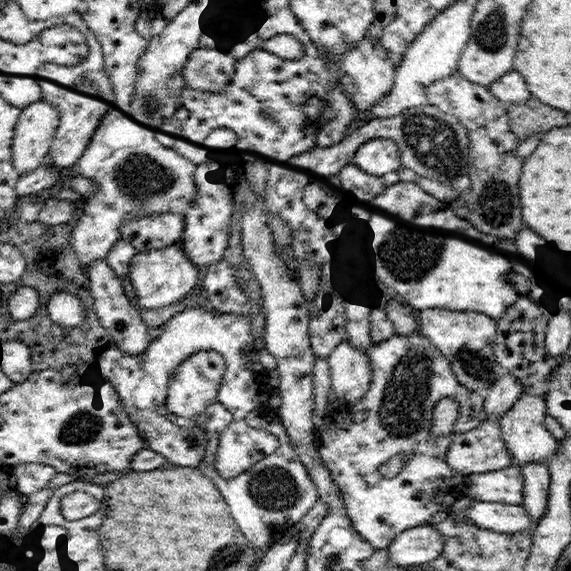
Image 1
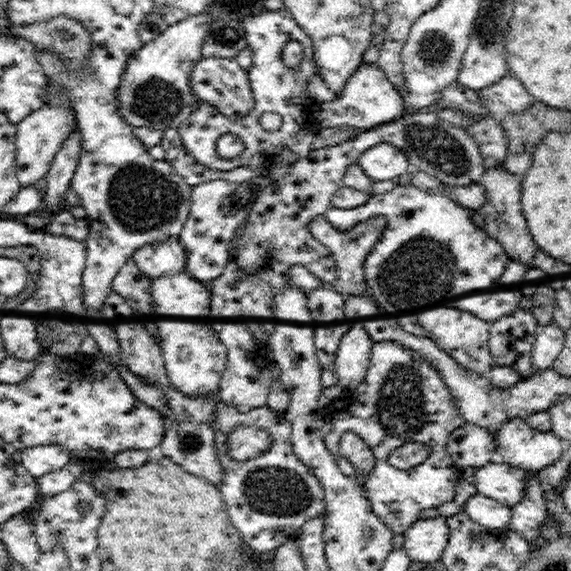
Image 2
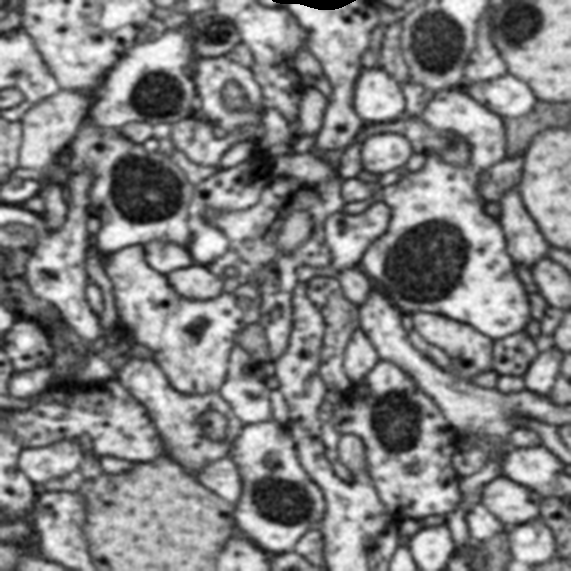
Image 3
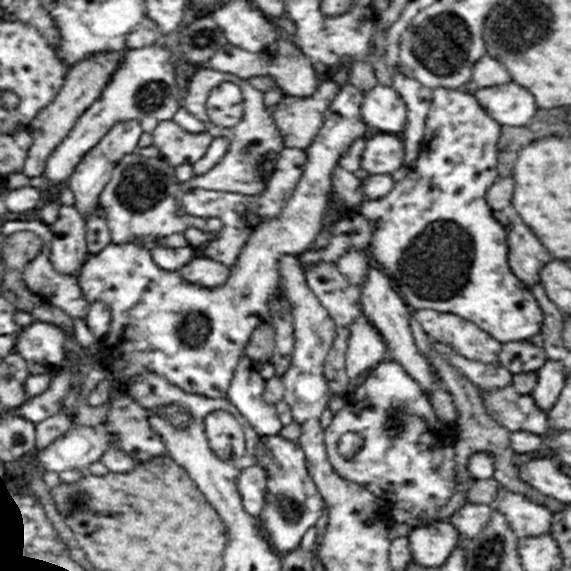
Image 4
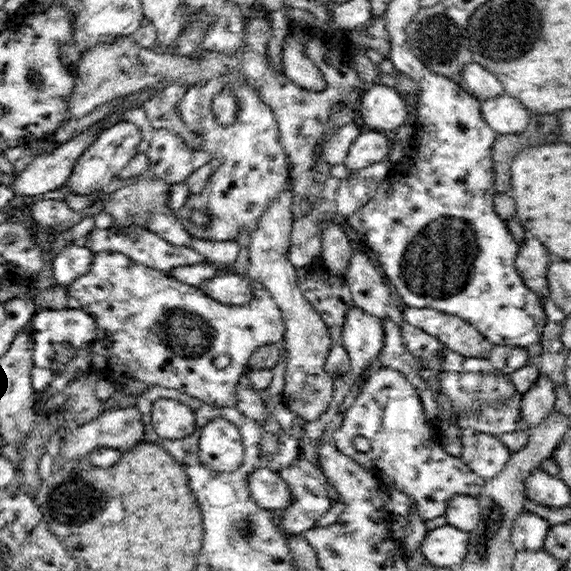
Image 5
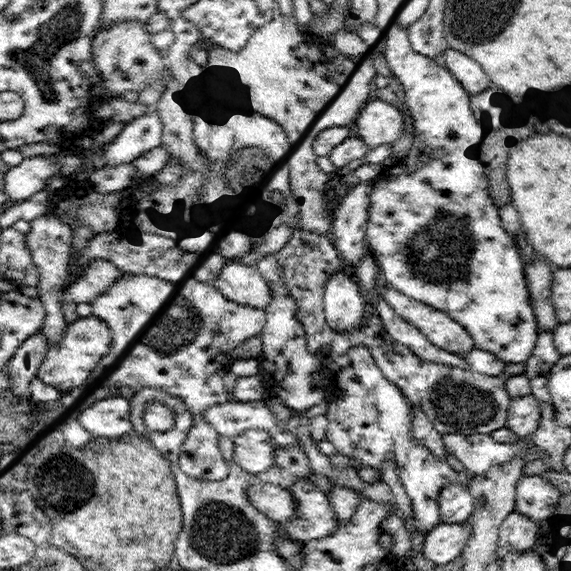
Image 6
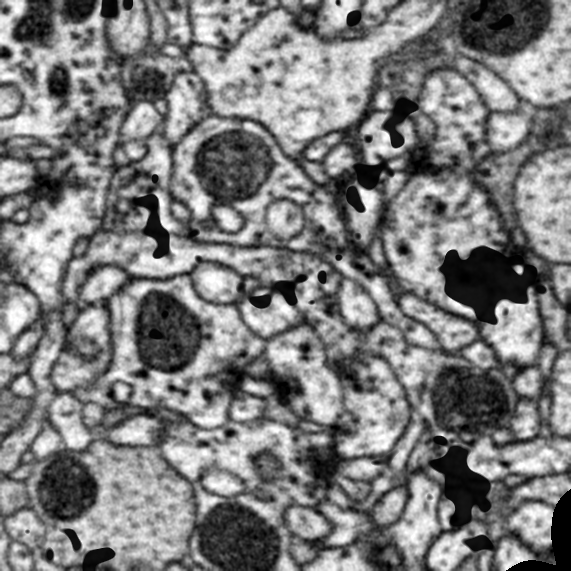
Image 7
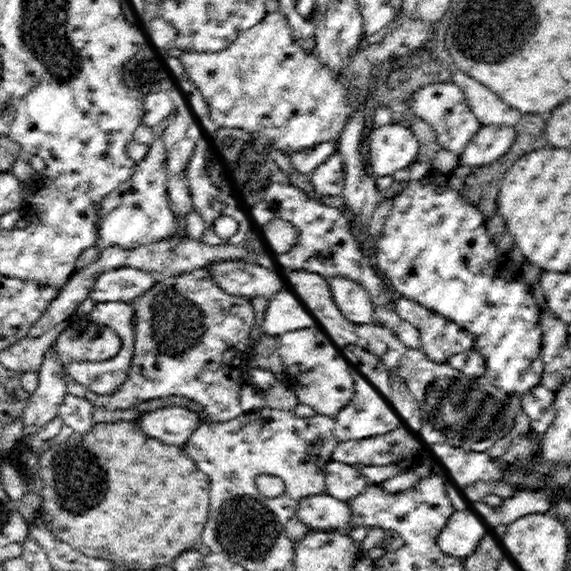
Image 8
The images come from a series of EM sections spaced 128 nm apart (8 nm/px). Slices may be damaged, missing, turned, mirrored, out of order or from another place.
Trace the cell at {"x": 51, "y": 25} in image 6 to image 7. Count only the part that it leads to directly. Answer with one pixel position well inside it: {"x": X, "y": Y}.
{"x": 50, "y": 36}

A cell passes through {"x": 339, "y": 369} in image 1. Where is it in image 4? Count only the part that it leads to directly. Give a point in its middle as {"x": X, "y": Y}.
{"x": 365, "y": 349}

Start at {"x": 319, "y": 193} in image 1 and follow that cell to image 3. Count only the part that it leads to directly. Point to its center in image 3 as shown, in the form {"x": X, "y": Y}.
{"x": 349, "y": 236}

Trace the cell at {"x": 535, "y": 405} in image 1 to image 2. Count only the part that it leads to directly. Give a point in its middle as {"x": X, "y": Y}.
{"x": 524, "y": 448}

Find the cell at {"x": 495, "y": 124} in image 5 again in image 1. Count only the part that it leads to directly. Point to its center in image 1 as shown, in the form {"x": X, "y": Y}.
{"x": 511, "y": 89}

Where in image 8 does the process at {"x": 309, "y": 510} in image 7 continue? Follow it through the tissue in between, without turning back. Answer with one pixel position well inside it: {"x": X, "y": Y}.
{"x": 324, "y": 512}

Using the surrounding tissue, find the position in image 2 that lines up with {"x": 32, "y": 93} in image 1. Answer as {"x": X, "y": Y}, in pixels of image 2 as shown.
{"x": 25, "y": 104}

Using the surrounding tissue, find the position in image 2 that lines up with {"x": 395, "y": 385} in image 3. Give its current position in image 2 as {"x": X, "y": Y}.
{"x": 394, "y": 373}

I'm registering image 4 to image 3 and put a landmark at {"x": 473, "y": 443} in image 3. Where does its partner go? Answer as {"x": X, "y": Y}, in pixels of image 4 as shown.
{"x": 478, "y": 442}

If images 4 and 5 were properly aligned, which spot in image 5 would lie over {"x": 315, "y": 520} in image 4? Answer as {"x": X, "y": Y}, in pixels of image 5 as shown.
{"x": 321, "y": 514}

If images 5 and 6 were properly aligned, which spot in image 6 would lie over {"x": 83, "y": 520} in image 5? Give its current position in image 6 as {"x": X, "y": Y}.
{"x": 75, "y": 507}

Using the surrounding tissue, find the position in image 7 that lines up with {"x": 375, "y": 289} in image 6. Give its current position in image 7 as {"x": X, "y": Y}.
{"x": 390, "y": 301}

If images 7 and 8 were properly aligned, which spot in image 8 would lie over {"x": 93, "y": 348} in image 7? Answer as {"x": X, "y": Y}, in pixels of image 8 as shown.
{"x": 101, "y": 340}

